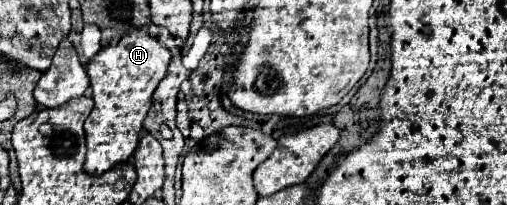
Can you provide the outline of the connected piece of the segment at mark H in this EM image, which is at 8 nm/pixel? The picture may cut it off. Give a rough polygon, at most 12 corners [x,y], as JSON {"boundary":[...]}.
{"boundary":[[137,29],[87,65],[85,173],[133,155],[171,53]]}

